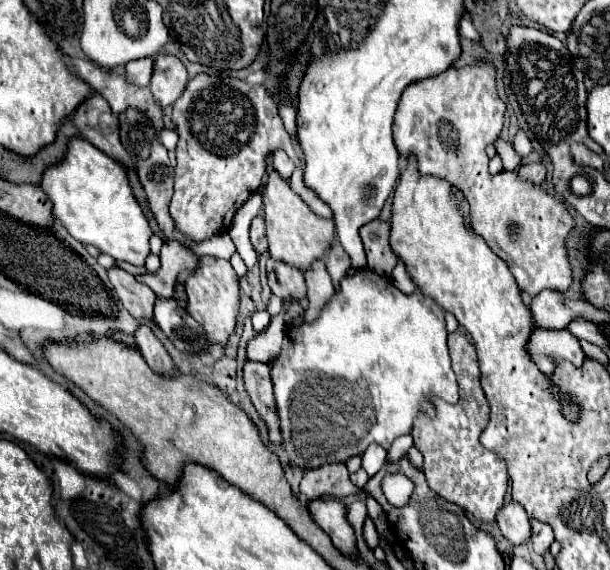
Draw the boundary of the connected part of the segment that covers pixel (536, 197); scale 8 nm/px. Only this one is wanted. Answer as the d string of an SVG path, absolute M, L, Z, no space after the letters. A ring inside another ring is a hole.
M477 62L464 68L450 66L442 74L436 74L426 80L418 80L402 92L398 112L396 112L396 124L394 124L394 140L398 146L398 154L400 156L414 154L418 158L418 170L422 174L440 176L464 194L464 198L470 204L472 228L508 264L522 292L528 292L530 296L536 296L544 288L566 292L572 282L572 272L566 258L566 236L574 226L570 212L552 194L542 192L532 184L524 184L517 173L503 170L498 173L498 176L488 174L490 158L486 156L486 146L494 144L496 138L500 136L504 112L506 112L506 106L498 98L496 72L491 63ZM510 222L516 222L520 226L518 238L510 236L510 230L508 230Z

